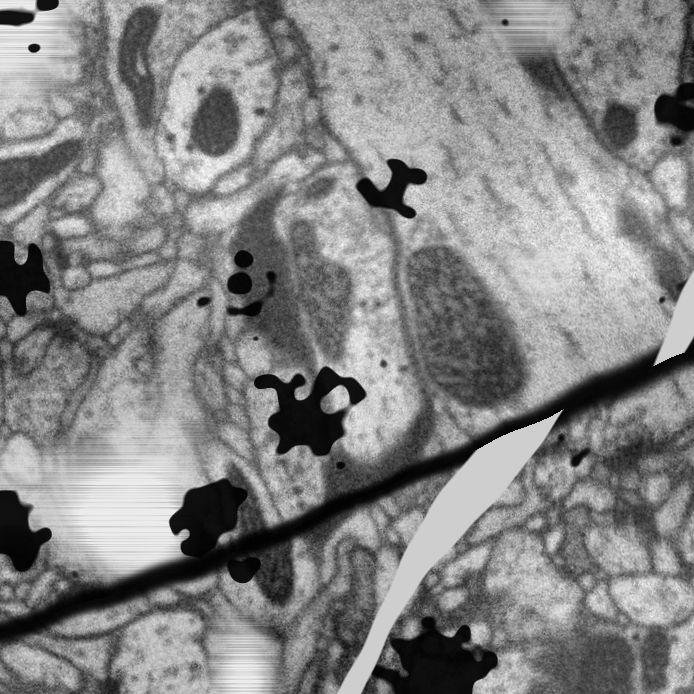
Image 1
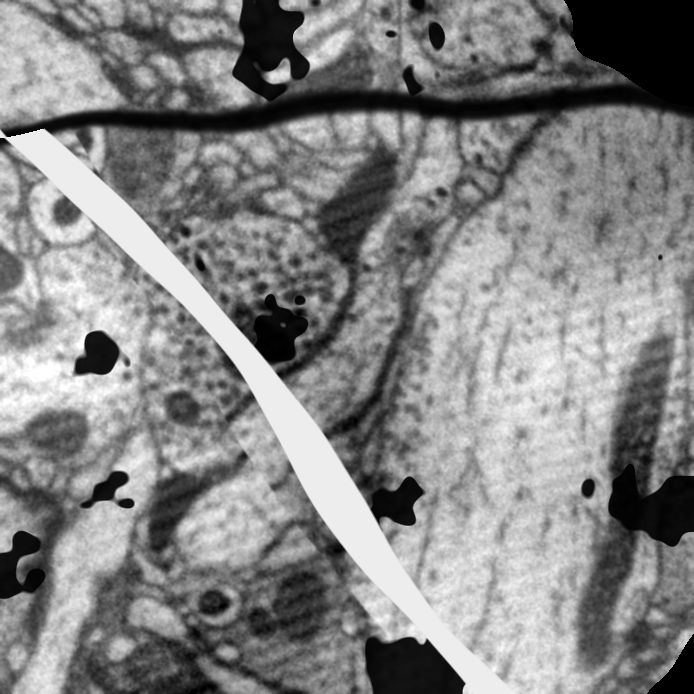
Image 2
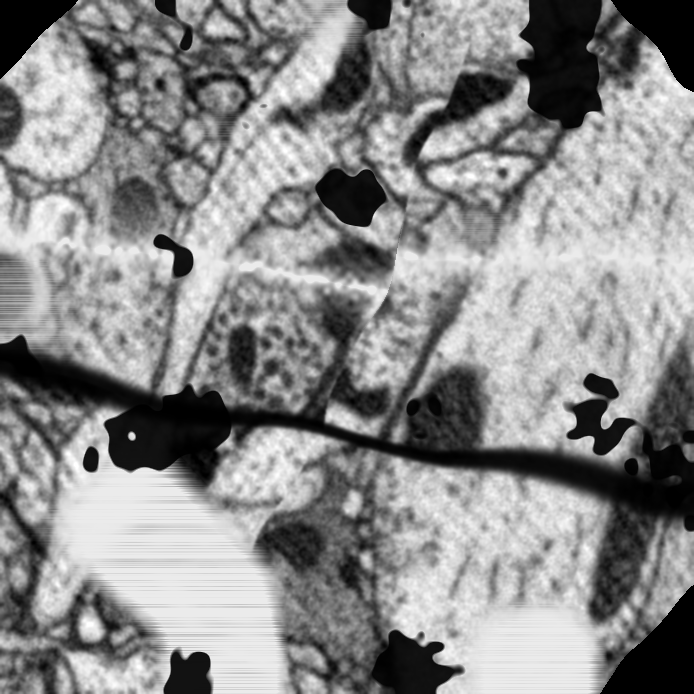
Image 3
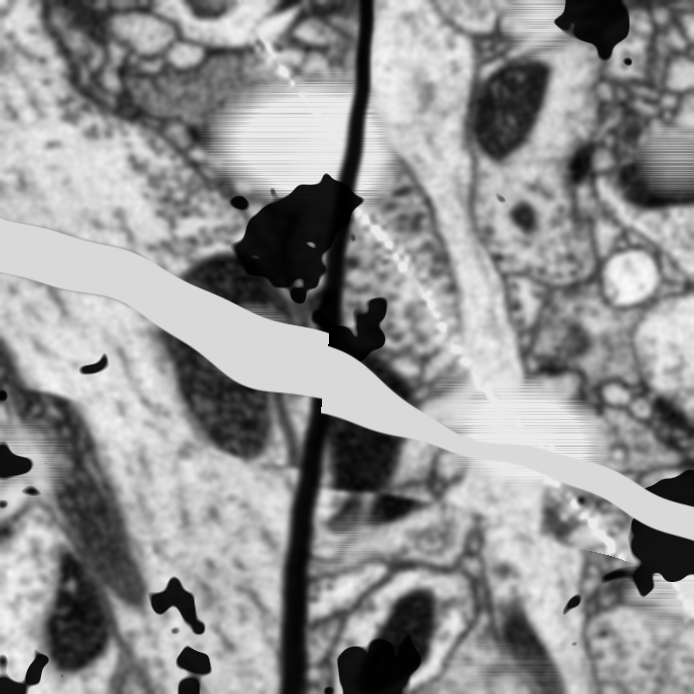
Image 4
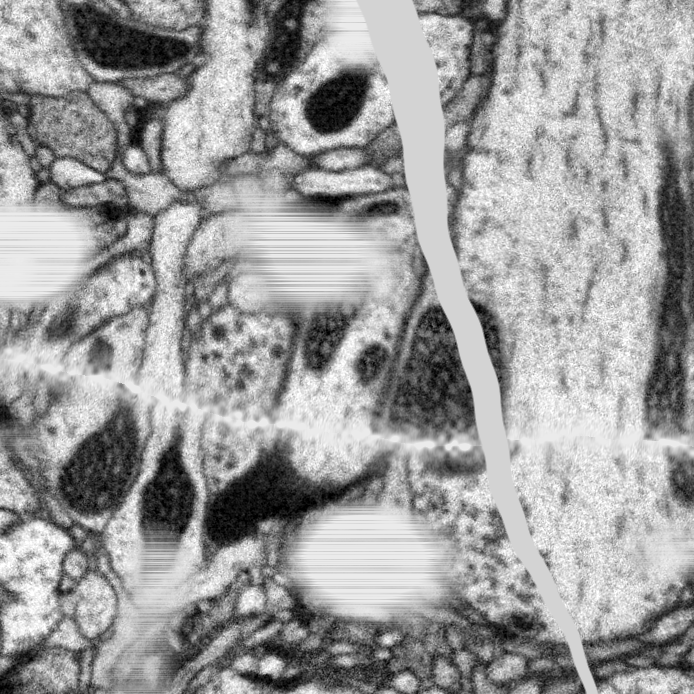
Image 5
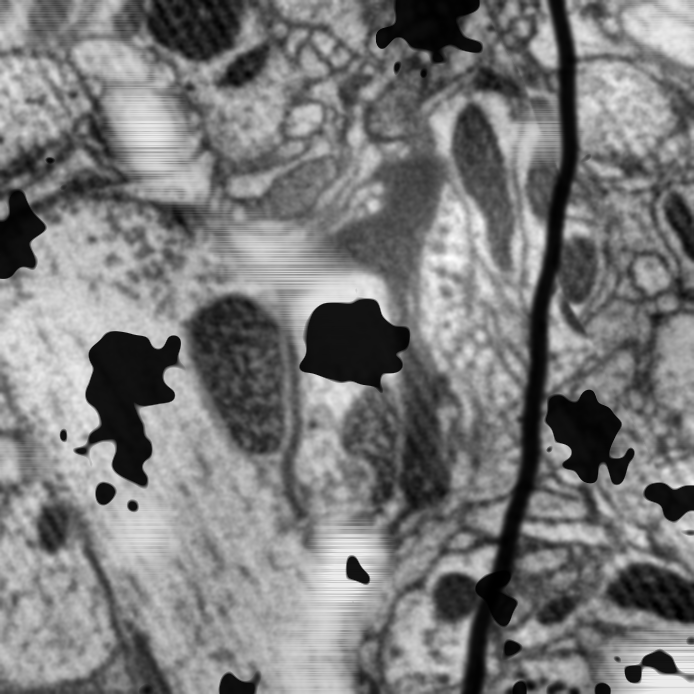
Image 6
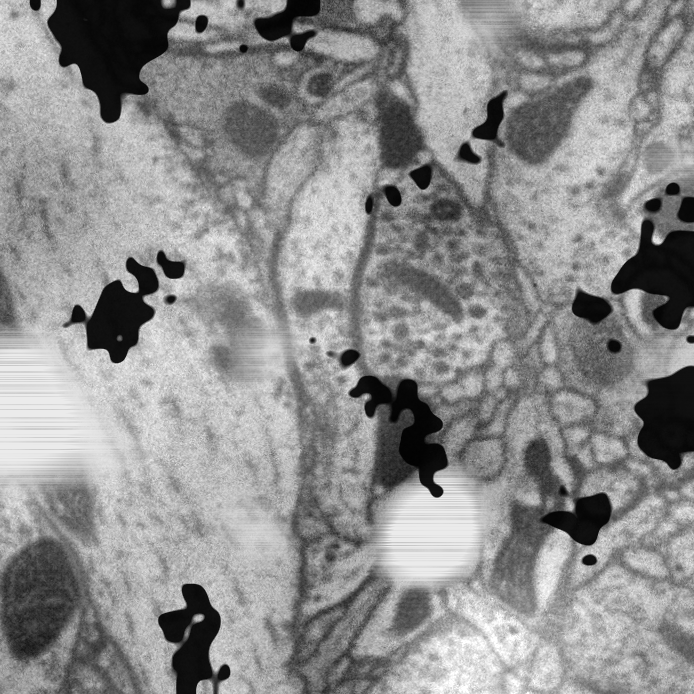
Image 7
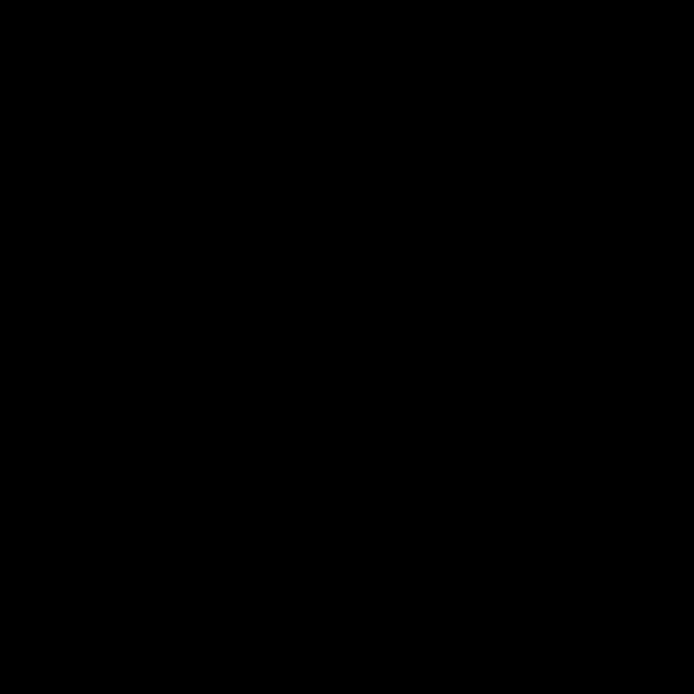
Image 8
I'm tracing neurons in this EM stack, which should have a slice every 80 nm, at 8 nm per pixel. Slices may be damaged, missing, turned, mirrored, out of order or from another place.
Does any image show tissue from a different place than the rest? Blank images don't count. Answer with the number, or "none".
none

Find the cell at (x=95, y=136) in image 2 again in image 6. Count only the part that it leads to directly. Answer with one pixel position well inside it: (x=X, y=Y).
(x=650, y=275)

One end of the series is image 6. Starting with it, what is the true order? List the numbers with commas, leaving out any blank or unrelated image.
6, 1, 5, 4, 3, 7, 2

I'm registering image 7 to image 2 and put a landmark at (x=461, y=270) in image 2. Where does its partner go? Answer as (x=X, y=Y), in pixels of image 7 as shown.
(x=276, y=429)

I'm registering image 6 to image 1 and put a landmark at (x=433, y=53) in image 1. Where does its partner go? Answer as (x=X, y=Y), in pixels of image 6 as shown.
(x=225, y=642)

